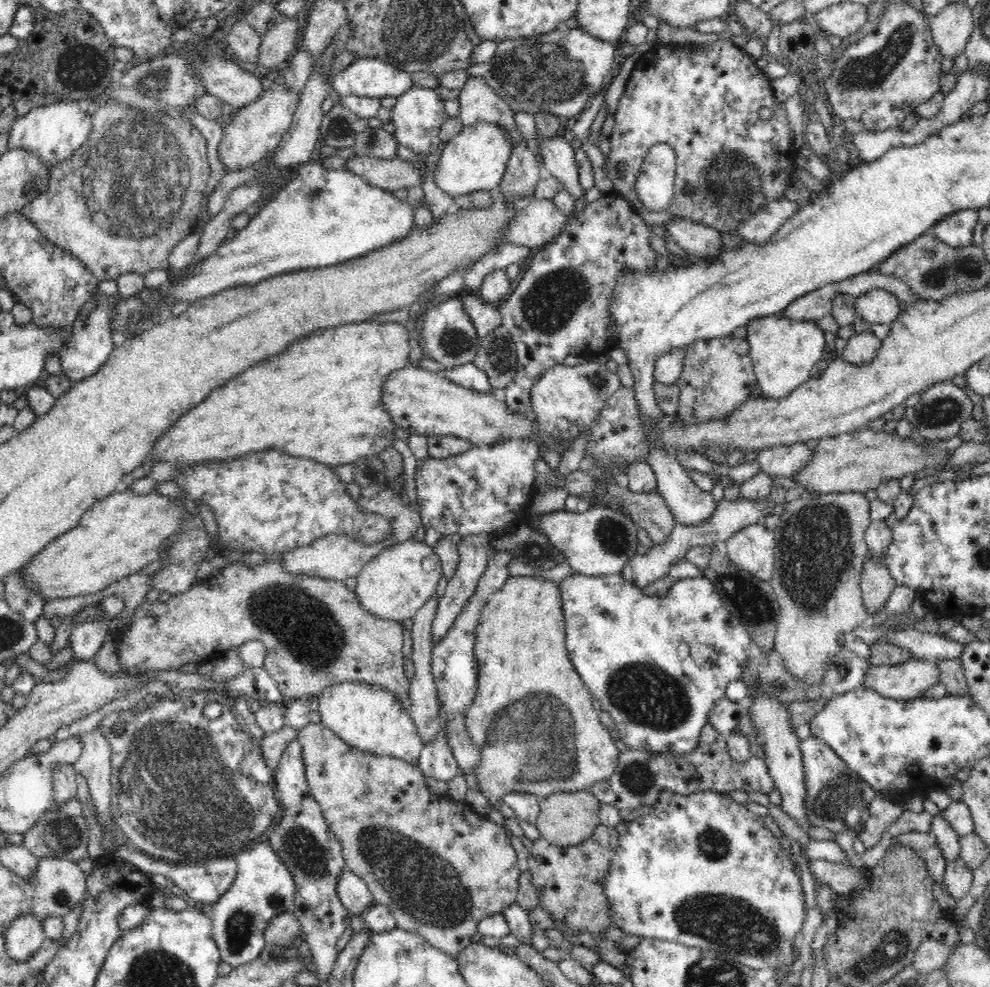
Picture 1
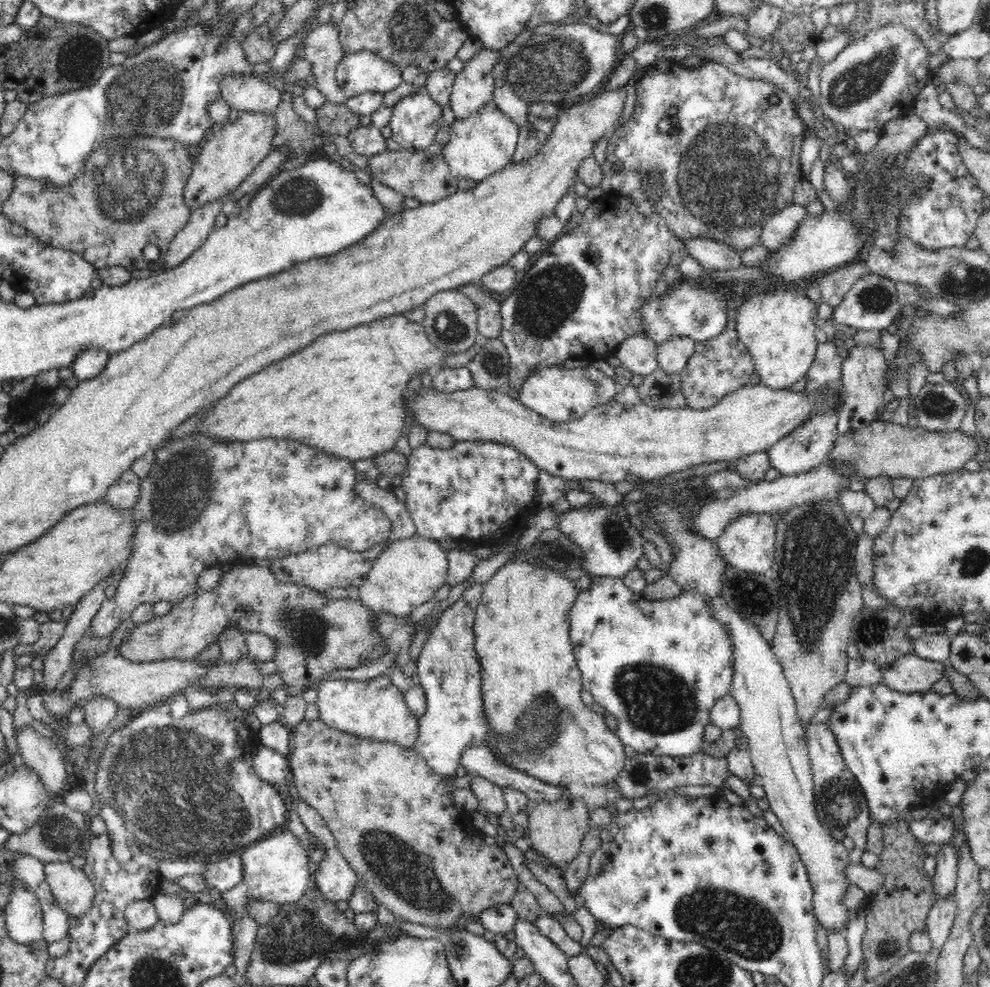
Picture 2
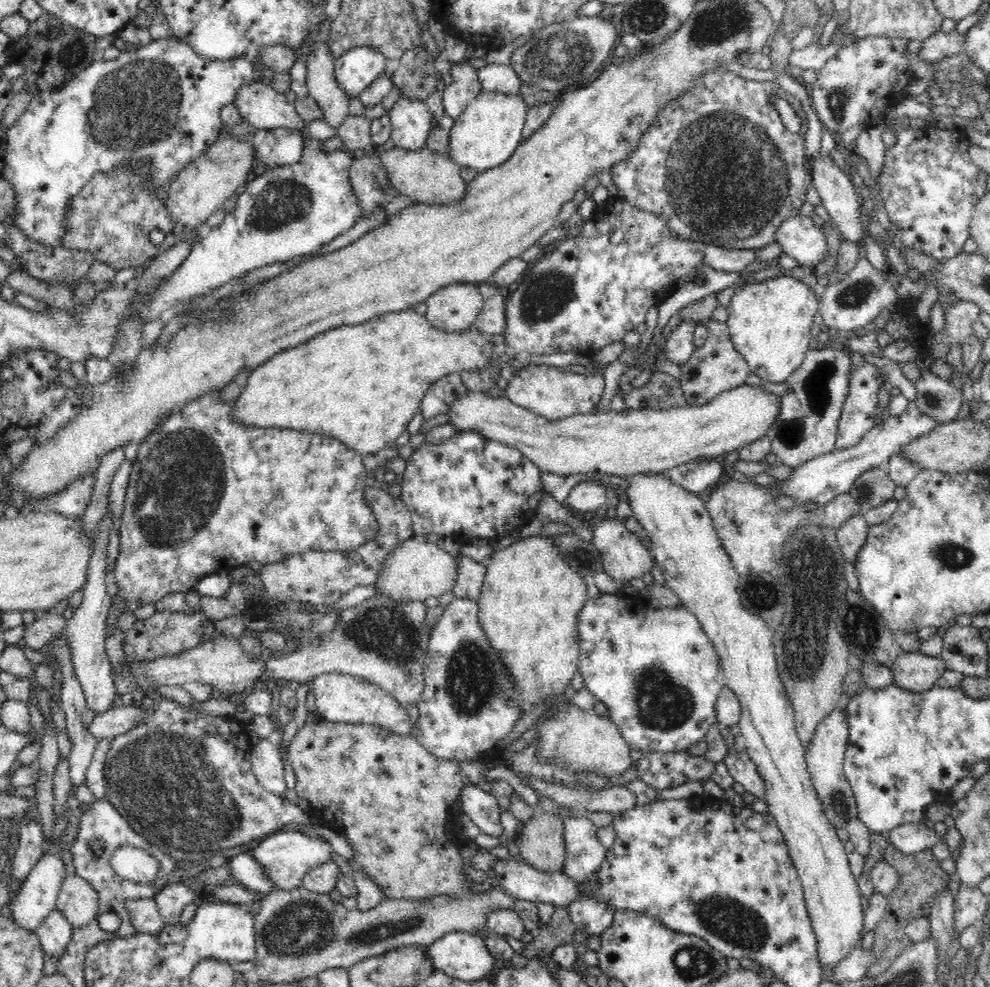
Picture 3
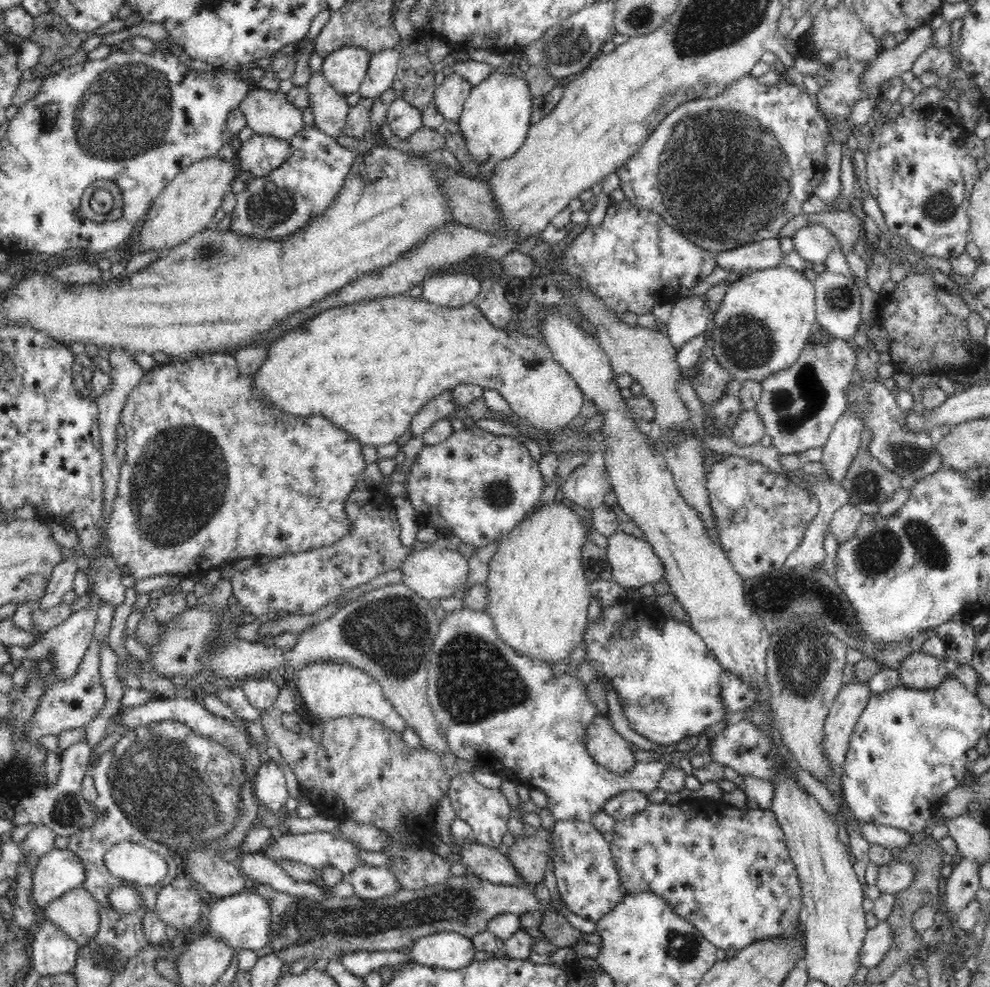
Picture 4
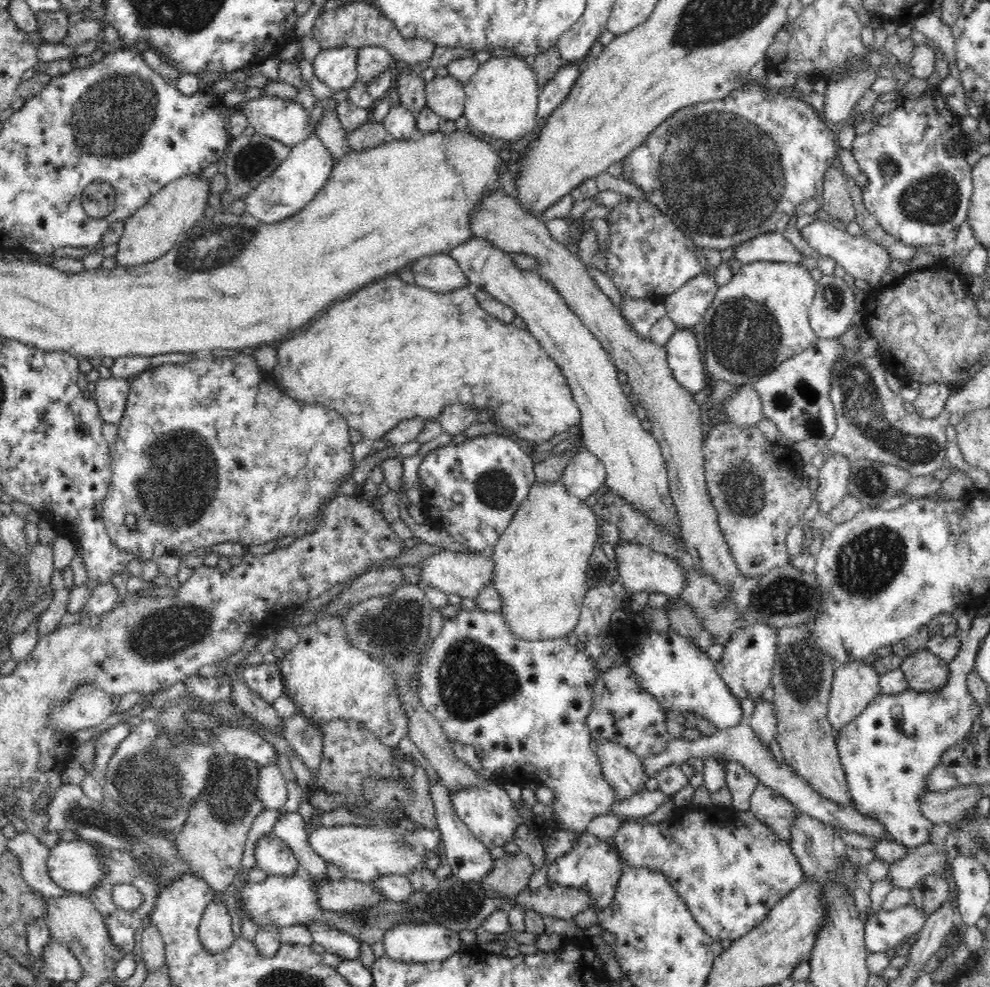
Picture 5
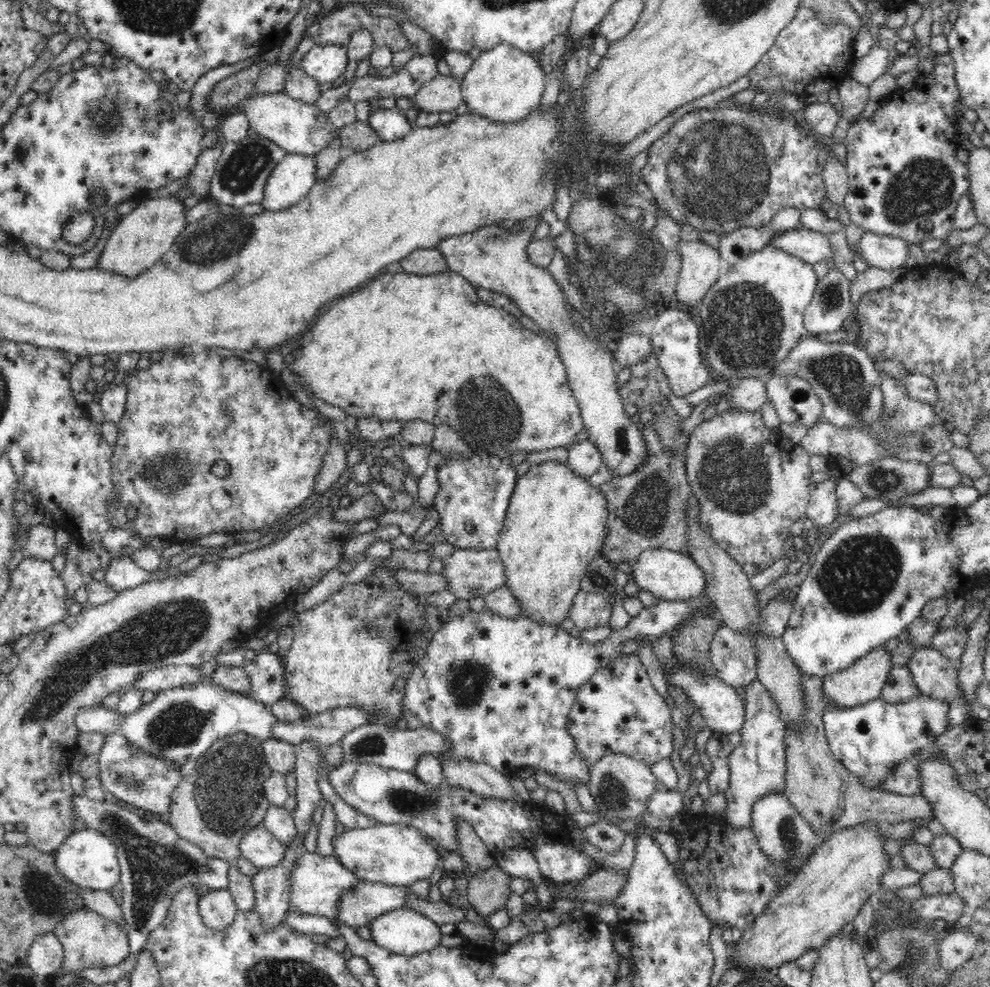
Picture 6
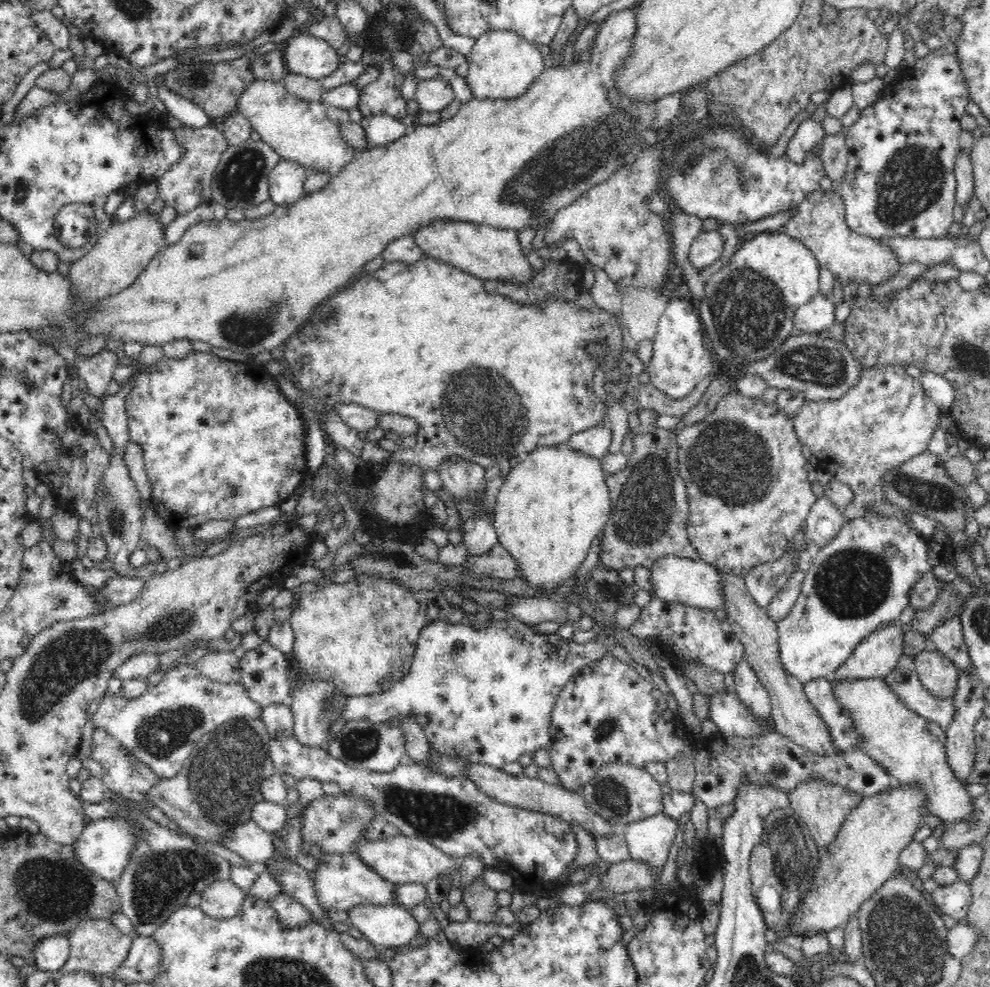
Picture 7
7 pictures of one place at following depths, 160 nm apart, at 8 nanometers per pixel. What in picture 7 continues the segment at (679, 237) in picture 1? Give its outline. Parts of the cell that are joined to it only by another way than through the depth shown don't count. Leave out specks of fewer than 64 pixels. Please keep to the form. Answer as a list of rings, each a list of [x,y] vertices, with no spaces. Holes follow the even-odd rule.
[[[818,189],[807,194],[807,197],[804,197],[804,200],[798,204],[795,215],[783,226],[781,232],[789,234],[804,243],[814,253],[819,266],[828,268],[836,277],[835,279],[840,281],[842,287],[845,287],[849,282],[854,282],[858,285],[868,283],[872,288],[875,288],[879,283],[890,280],[900,270],[900,261],[898,261],[896,253],[892,251],[892,247],[888,243],[884,243],[884,238],[877,239],[860,235],[848,226],[845,217],[844,199],[842,199],[839,191],[831,189],[823,192]]]

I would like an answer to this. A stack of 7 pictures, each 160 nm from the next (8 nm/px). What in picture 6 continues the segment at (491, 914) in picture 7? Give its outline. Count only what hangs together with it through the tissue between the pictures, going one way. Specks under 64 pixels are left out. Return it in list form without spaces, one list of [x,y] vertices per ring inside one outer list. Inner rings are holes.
[[[496,866],[480,870],[470,877],[466,892],[472,909],[486,918],[505,908],[512,894],[511,876]]]

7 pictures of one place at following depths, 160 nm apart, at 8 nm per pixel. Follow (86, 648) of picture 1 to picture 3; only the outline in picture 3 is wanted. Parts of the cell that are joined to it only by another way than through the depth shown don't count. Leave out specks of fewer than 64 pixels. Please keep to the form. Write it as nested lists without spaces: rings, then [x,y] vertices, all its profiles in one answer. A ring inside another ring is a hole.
[[[210,389],[206,394],[189,400],[185,405],[176,407],[174,412],[160,422],[160,426],[150,433],[140,444],[137,457],[132,462],[128,486],[126,487],[123,513],[119,526],[119,551],[113,574],[118,585],[118,597],[126,601],[122,612],[133,612],[146,603],[158,602],[171,592],[194,590],[196,583],[206,574],[223,571],[229,573],[251,561],[264,565],[283,562],[289,557],[306,551],[346,551],[359,547],[373,539],[377,533],[377,520],[372,509],[365,503],[363,492],[367,472],[362,463],[363,455],[344,445],[340,439],[320,433],[305,432],[286,428],[261,428],[245,426],[233,418],[232,402],[220,399],[220,389]]]

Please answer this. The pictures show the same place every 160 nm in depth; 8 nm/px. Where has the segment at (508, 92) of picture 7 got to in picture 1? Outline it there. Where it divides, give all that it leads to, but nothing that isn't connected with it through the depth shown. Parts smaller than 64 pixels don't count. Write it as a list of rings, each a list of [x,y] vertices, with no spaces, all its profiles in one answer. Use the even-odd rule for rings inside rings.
[[[482,121],[470,126],[464,125],[462,130],[450,139],[450,142],[442,146],[434,174],[435,182],[440,190],[447,192],[453,198],[460,194],[478,192],[478,190],[492,192],[498,189],[504,178],[512,149],[512,141],[508,139],[508,131],[504,127]]]

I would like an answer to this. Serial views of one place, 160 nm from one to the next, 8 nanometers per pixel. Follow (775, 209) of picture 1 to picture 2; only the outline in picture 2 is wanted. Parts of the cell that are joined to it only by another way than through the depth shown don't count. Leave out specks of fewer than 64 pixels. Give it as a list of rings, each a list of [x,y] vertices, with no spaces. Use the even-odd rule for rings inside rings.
[[[794,203],[783,208],[768,220],[760,232],[760,243],[763,244],[770,252],[786,248],[792,242],[792,236],[796,234],[796,228],[800,226],[809,214],[806,207]]]

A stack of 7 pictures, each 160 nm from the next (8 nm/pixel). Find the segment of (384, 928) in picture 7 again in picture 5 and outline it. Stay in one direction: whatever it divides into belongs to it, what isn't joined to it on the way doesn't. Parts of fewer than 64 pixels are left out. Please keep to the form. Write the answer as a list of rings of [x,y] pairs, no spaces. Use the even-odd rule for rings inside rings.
[[[400,923],[383,936],[387,955],[395,961],[445,961],[460,950],[458,933],[438,923]]]

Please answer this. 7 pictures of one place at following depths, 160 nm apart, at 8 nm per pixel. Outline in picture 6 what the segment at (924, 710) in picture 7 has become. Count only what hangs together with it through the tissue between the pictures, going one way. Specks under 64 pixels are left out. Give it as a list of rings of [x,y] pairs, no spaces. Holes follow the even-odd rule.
[[[893,665],[886,684],[884,684],[884,688],[881,690],[880,697],[886,702],[896,704],[920,698],[922,695],[907,665]]]

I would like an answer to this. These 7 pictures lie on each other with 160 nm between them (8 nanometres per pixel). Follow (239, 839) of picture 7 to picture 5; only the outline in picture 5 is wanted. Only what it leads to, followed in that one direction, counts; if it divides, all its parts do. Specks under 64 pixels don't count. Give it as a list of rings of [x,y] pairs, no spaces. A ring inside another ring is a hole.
[[[269,833],[257,841],[254,848],[256,866],[268,877],[291,875],[298,870],[298,859],[280,838]]]

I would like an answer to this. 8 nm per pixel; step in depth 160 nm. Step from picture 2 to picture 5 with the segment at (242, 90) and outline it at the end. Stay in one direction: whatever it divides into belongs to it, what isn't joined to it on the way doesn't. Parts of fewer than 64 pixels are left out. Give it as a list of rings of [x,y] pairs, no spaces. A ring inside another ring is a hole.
[[[260,96],[242,103],[237,109],[248,117],[248,124],[256,133],[289,147],[304,142],[317,130],[310,113],[296,100]]]

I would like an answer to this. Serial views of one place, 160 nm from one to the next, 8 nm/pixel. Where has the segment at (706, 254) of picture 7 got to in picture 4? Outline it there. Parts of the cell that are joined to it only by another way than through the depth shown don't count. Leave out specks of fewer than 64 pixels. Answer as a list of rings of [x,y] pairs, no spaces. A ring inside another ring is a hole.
[[[702,295],[688,296],[673,303],[672,314],[666,325],[666,334],[676,351],[695,336],[704,334],[709,328],[713,312],[706,301]]]

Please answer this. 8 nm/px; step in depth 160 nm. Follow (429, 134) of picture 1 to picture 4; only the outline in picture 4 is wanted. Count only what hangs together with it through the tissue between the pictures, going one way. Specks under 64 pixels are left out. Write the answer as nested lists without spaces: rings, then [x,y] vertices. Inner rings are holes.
[[[396,98],[389,106],[387,122],[394,135],[405,139],[422,128],[422,113],[411,103]]]

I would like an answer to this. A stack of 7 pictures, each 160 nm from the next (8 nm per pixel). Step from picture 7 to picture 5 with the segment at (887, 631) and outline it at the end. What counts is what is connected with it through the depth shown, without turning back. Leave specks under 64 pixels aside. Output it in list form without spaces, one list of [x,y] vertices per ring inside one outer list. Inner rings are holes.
[[[862,661],[838,666],[832,681],[827,712],[834,734],[881,694],[880,676],[872,664]]]

